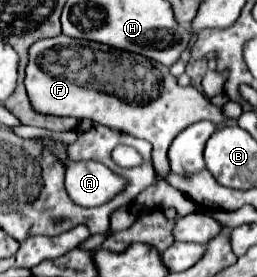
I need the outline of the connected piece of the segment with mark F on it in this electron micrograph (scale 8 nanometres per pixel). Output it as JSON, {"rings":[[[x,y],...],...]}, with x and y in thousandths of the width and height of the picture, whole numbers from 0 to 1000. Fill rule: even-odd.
{"rings":[[[257,126],[187,134],[140,148],[109,177],[109,235],[93,314],[132,401],[163,415],[358,430],[366,451],[420,451],[475,466],[475,480],[568,502],[591,516],[591,581],[607,646],[584,675],[537,704],[525,736],[568,755],[685,755],[693,776],[732,776],[763,762],[763,733],[716,697],[661,675],[646,625],[661,617],[646,545],[677,495],[747,444],[825,437],[856,451],[879,437],[864,394],[825,379],[755,314],[700,314],[685,278],[661,271],[654,242],[599,227],[553,199],[514,199],[498,184],[459,184],[420,162],[288,141]]]}

